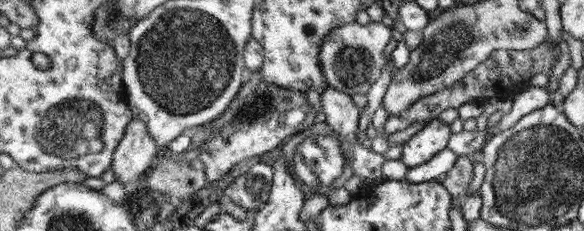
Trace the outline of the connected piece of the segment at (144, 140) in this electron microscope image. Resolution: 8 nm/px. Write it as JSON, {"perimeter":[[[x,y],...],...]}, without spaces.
{"perimeter":[[[138,116],[133,117],[114,157],[112,169],[116,174],[116,181],[127,185],[142,180],[145,171],[152,167],[159,154],[157,143],[147,129],[147,123]]]}

